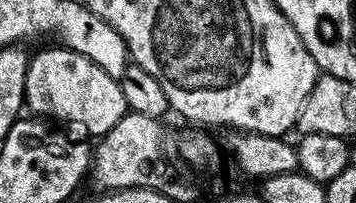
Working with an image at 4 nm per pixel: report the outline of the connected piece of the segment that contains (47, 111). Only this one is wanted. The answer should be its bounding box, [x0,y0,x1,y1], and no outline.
[25,44,129,140]

